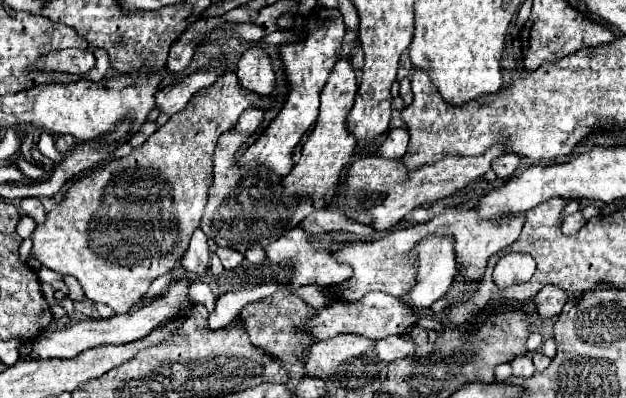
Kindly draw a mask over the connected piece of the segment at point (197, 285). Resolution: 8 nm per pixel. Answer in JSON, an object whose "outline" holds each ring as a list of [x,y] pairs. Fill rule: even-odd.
{"outline":[[[195,280],[191,286],[189,286],[189,298],[191,298],[191,302],[193,304],[203,304],[209,312],[213,310],[213,306],[215,306],[215,296],[213,296],[213,292],[211,292],[211,288],[209,288],[209,284],[205,284],[205,282],[199,282],[199,280]]]}

